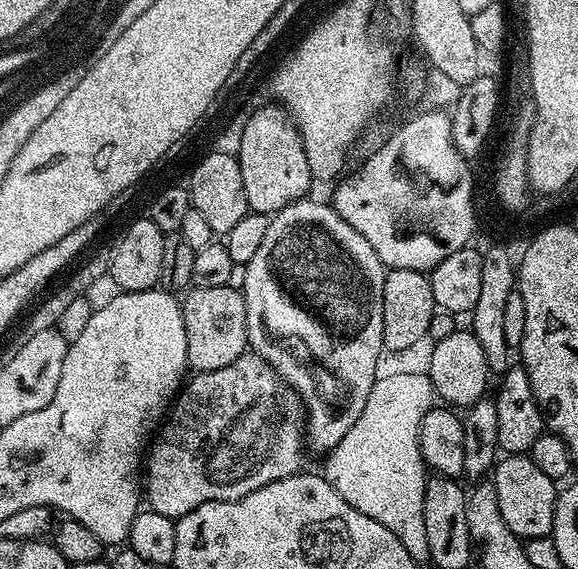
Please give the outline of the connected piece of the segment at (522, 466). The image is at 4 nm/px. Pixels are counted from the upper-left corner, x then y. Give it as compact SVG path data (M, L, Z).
M528 454L503 455L492 469L492 483L496 490L496 502L500 502L500 514L512 534L528 541L553 533L559 489L555 480L543 474Z

